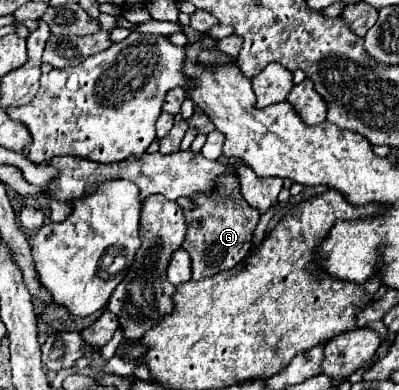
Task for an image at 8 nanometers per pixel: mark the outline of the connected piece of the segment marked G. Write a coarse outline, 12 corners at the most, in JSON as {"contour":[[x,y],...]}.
{"contour":[[237,178],[185,210],[193,280],[249,256],[261,214]]}

